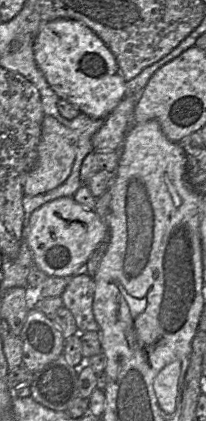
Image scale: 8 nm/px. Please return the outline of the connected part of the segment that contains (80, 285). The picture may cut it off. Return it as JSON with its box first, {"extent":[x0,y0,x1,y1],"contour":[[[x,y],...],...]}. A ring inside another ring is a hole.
{"extent":[61,272,99,332],"contour":[[[86,272],[72,276],[61,295],[63,305],[75,318],[79,332],[99,331],[93,314],[95,283]]]}

